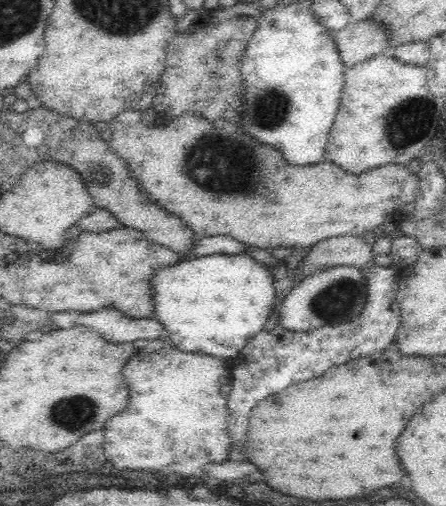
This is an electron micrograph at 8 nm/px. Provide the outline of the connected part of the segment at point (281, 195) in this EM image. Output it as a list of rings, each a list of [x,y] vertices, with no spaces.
[[[127,110],[119,113],[115,118],[108,122],[107,129],[112,131],[112,137],[108,140],[110,149],[117,153],[128,164],[135,178],[140,182],[142,189],[149,195],[151,200],[154,200],[161,208],[169,210],[171,214],[177,214],[181,220],[194,232],[197,237],[210,237],[227,234],[243,244],[258,246],[259,248],[273,249],[280,246],[285,248],[301,248],[303,246],[312,247],[314,244],[325,240],[326,238],[342,237],[345,235],[353,235],[357,237],[363,236],[365,232],[374,234],[382,233],[384,226],[388,220],[398,221],[403,218],[401,208],[407,204],[414,204],[419,192],[419,177],[417,173],[409,171],[405,165],[388,164],[369,169],[363,174],[347,174],[347,171],[341,169],[331,160],[323,160],[321,162],[301,166],[289,166],[285,157],[279,150],[273,150],[267,144],[257,142],[255,138],[243,134],[243,132],[235,132],[235,134],[227,134],[223,128],[213,128],[211,121],[195,115],[195,113],[185,113],[180,117],[175,117],[173,121],[168,121],[164,125],[154,124],[153,127],[145,126],[141,122],[141,112],[139,110]]]

